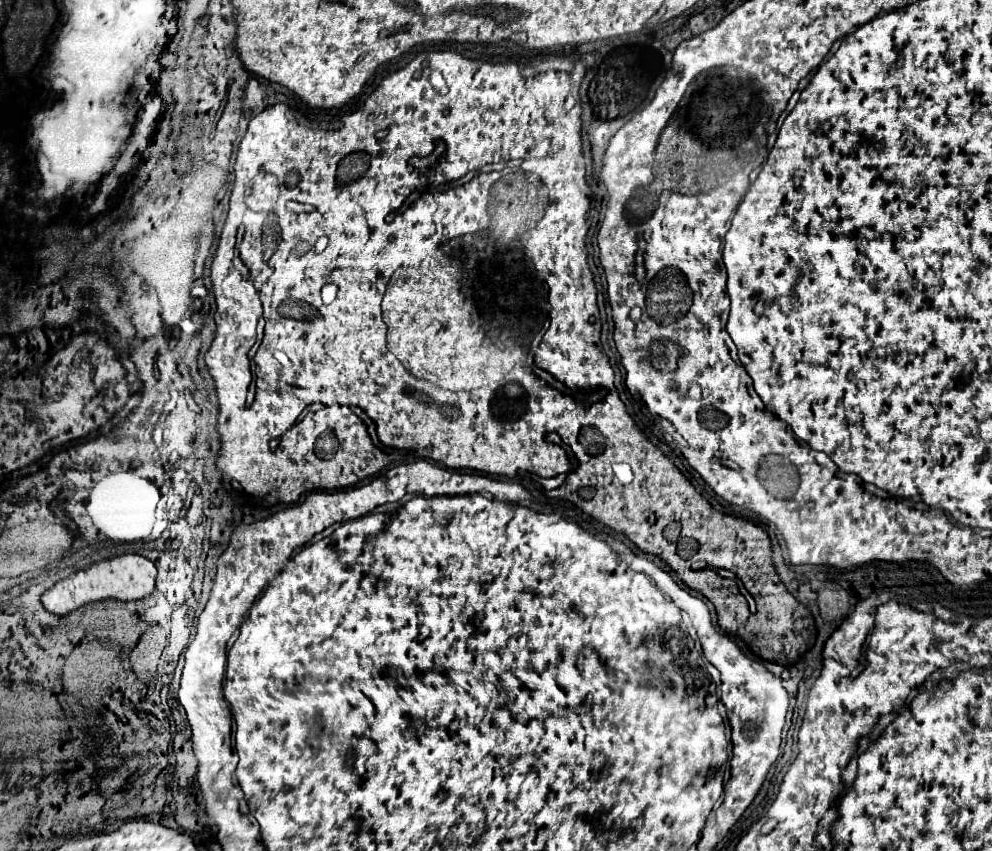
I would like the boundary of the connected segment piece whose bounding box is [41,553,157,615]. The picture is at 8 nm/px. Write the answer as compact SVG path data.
M125 553L113 559L97 561L89 565L87 569L81 569L57 581L51 589L43 593L41 601L47 611L57 613L57 615L67 615L69 611L81 607L87 601L97 601L97 599L107 599L107 597L121 599L121 601L133 601L133 599L141 599L149 595L155 589L155 575L157 575L157 569L153 561L149 561L147 557L135 555L135 553Z

